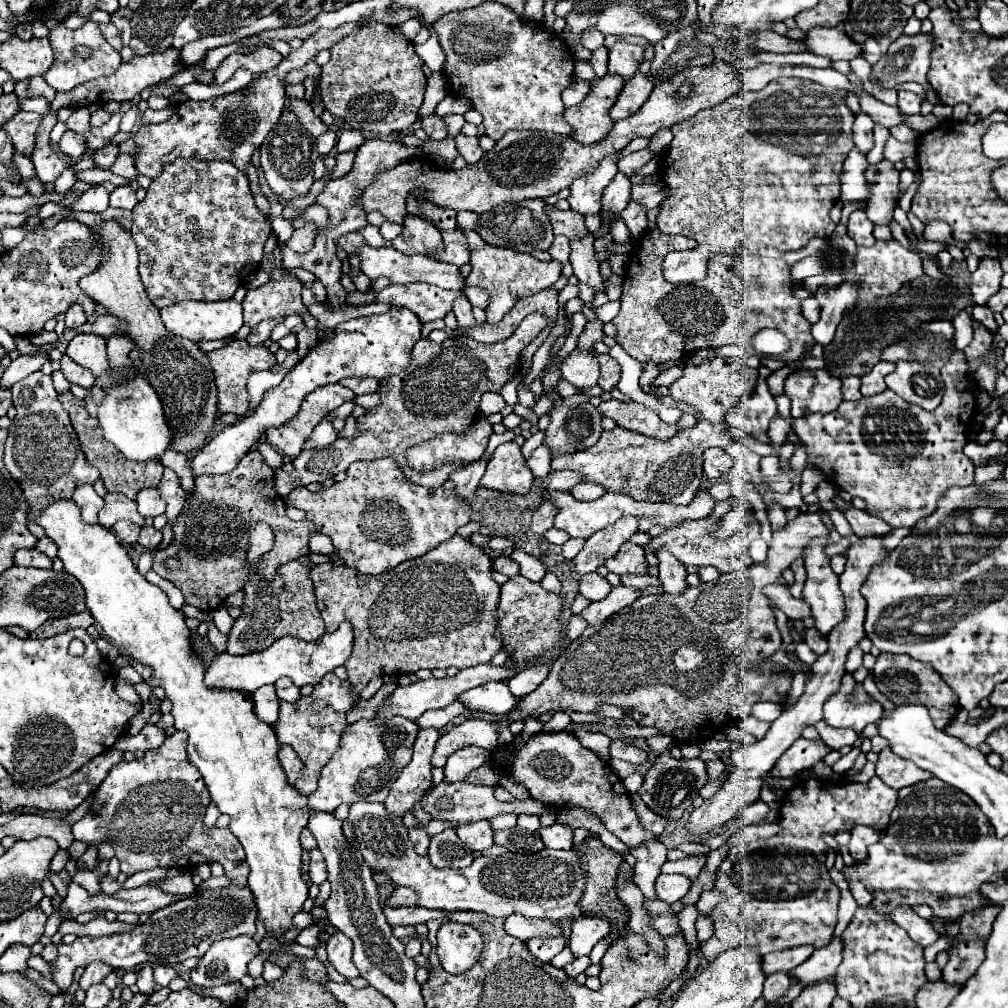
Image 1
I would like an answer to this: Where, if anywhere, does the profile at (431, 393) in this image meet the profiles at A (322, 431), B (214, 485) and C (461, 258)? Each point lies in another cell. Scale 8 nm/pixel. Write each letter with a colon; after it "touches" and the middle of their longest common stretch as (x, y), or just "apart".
A: touches (320, 447)
B: touches (275, 488)
C: apart

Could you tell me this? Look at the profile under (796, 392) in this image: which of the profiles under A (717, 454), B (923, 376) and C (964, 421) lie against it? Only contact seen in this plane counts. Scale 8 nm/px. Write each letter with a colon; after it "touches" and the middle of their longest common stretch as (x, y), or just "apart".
A: apart
B: apart
C: touches (820, 412)

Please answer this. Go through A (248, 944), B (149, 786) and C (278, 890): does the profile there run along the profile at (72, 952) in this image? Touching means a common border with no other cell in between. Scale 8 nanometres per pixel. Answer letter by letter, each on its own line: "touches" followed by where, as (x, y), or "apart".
A: touches (222, 939)
B: touches (238, 885)
C: touches (254, 900)

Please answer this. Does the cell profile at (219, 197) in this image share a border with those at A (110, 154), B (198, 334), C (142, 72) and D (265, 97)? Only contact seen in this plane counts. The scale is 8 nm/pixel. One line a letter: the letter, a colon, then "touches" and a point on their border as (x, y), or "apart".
A: apart
B: touches (196, 300)
C: apart
D: touches (201, 159)

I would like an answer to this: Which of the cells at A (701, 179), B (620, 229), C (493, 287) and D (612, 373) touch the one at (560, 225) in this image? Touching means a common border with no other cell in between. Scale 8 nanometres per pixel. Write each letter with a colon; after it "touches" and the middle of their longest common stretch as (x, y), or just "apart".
A: apart
B: apart
C: apart
D: apart

